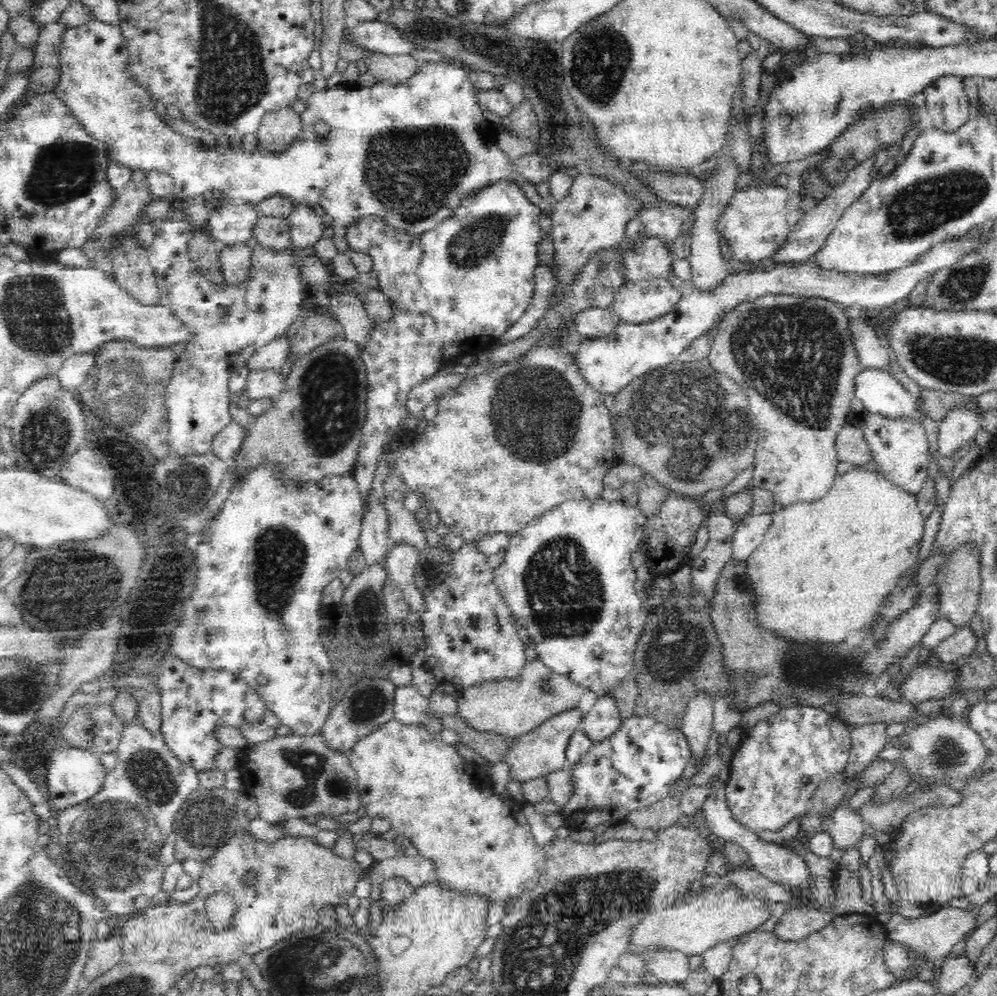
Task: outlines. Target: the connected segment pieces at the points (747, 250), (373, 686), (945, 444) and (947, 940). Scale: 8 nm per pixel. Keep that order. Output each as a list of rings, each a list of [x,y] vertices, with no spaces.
[[[761,184],[738,189],[716,220],[716,229],[738,260],[758,262],[783,246],[794,224],[806,212],[802,202],[798,193],[789,192],[786,187]]]
[[[362,678],[358,682],[351,683],[335,706],[330,710],[320,735],[324,744],[330,750],[350,756],[354,746],[366,736],[382,728],[384,724],[394,719],[394,692],[397,687],[388,679]]]
[[[975,409],[951,410],[939,423],[938,453],[940,456],[951,457],[967,442],[972,441],[980,429],[981,410]]]
[[[948,905],[938,909],[932,915],[922,916],[914,920],[906,918],[896,909],[889,923],[885,925],[885,930],[889,940],[901,942],[907,948],[917,951],[918,956],[925,954],[928,958],[934,958],[941,963],[943,959],[951,955],[954,945],[962,941],[966,934],[974,931],[976,926],[978,926],[978,913]]]

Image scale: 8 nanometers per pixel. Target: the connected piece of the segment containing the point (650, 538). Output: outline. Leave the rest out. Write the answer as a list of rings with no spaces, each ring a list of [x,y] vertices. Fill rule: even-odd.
[[[671,489],[669,495],[662,500],[660,508],[656,509],[656,514],[646,520],[644,537],[646,550],[646,564],[651,576],[670,576],[686,566],[691,564],[694,544],[700,526],[704,526],[708,516],[711,514],[711,508],[707,507],[699,496],[689,496],[684,493],[676,493]]]

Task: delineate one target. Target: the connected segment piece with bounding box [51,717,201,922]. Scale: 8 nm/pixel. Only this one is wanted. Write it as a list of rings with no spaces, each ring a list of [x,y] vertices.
[[[138,717],[128,720],[126,721],[121,743],[117,750],[115,767],[105,776],[102,790],[90,800],[86,800],[86,802],[58,812],[57,832],[59,833],[59,844],[63,851],[57,856],[58,858],[51,859],[62,869],[66,877],[72,881],[72,884],[76,888],[80,889],[83,893],[93,895],[106,914],[116,914],[116,918],[111,918],[111,920],[119,922],[128,919],[134,916],[135,913],[150,906],[154,895],[161,891],[161,882],[166,868],[178,862],[175,855],[175,844],[177,840],[177,832],[175,829],[176,815],[184,808],[186,800],[188,800],[198,788],[201,788],[201,783],[198,781],[197,768],[194,768],[194,766],[188,764],[185,760],[180,760],[172,752],[172,749],[166,744],[165,736],[161,730],[146,728],[146,726],[142,724],[142,720]]]

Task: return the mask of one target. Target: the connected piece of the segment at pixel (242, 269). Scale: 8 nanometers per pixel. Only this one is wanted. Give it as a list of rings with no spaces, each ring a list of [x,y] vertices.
[[[251,241],[220,247],[219,263],[225,280],[238,282],[246,277],[254,247]]]

